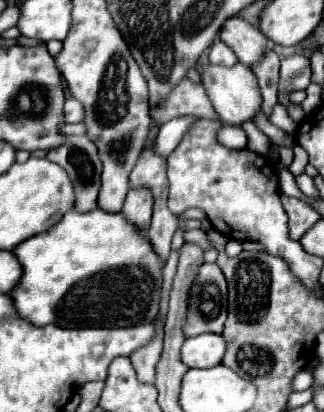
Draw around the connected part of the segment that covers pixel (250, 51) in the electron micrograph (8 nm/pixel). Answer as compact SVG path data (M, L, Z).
M238 16L228 18L222 24L220 40L228 44L236 52L238 62L248 68L254 68L268 50L268 38L256 26L244 22Z

